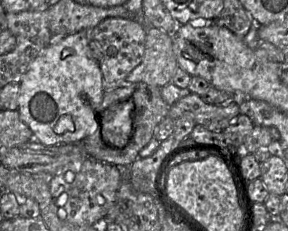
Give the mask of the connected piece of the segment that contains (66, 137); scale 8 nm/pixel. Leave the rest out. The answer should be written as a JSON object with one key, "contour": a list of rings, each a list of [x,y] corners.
{"contour":[[[80,31],[64,35],[59,41],[51,42],[29,65],[19,82],[17,112],[21,120],[31,129],[34,138],[45,146],[76,144],[86,137],[100,133],[102,127],[101,103],[106,92],[99,63],[93,58],[89,42],[91,31]]]}

